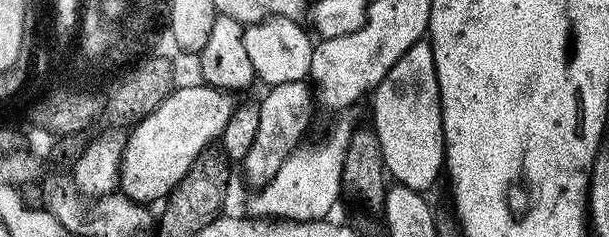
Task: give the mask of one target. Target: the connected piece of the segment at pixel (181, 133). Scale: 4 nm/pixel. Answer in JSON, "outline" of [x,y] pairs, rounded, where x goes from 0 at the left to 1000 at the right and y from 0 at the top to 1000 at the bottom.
{"outline":[[[289,363],[281,397],[271,409],[271,426],[264,426],[264,443],[258,443],[258,460],[251,460],[251,477],[230,502],[213,549],[212,574],[207,582],[202,671],[197,679],[194,785],[199,793],[200,819],[218,844],[220,857],[250,865],[248,857],[258,852],[259,840],[273,844],[281,806],[310,730],[319,688],[342,633],[338,620],[351,586],[355,599],[365,574],[369,527],[389,447],[388,422],[379,422],[384,414],[374,388],[363,384],[356,367],[325,363]]]}

